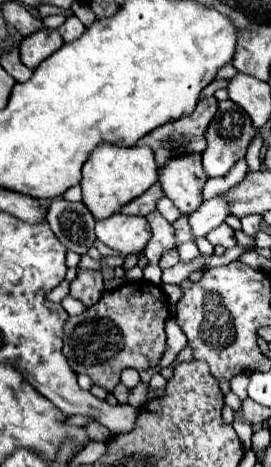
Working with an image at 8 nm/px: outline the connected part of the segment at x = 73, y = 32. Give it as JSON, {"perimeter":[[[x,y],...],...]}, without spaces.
{"perimeter":[[[69,16],[65,20],[65,24],[61,24],[57,30],[61,32],[65,42],[73,42],[73,40],[77,40],[85,32],[85,26],[83,26],[83,22],[77,16]]]}

